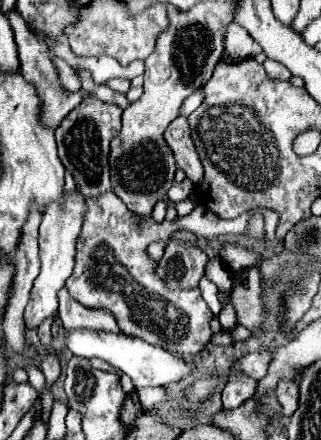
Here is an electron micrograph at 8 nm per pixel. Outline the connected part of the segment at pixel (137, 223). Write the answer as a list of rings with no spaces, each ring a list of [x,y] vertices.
[[[105,193],[99,199],[87,199],[87,211],[83,217],[83,227],[77,237],[75,269],[67,279],[65,287],[71,297],[89,309],[107,309],[113,313],[121,333],[127,337],[143,339],[151,345],[163,347],[171,355],[195,357],[211,341],[211,311],[203,301],[199,289],[167,289],[165,281],[157,277],[157,261],[147,255],[147,245],[151,241],[169,239],[177,229],[195,229],[197,235],[211,237],[223,233],[243,235],[253,213],[261,213],[265,221],[265,237],[271,239],[279,215],[267,207],[255,207],[243,213],[239,219],[223,221],[215,213],[205,211],[197,205],[189,215],[177,217],[177,221],[157,223],[153,217],[137,217],[131,213],[115,193]]]

